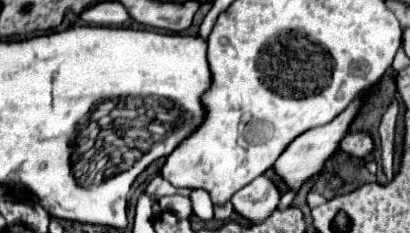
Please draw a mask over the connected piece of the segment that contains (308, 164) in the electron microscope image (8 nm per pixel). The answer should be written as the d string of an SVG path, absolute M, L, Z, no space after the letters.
M356 99L354 103L350 103L350 107L348 107L346 111L342 111L342 115L338 115L338 117L334 119L334 123L328 123L328 125L322 125L322 127L316 127L316 129L310 129L310 131L306 131L304 135L300 135L298 139L294 139L294 141L286 147L286 151L284 151L284 153L280 155L280 159L274 163L274 171L276 171L280 177L284 177L286 185L288 185L290 189L296 189L296 191L298 191L300 185L302 185L308 177L312 177L314 173L318 173L318 171L322 169L324 161L336 151L340 139L346 135L348 125L352 123L352 119L354 119L356 113L358 113L358 107L360 107L360 99Z

